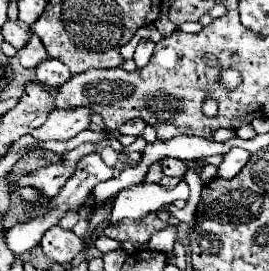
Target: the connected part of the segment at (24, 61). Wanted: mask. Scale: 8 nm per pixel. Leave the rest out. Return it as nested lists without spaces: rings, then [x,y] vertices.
[[[31,34],[29,42],[19,50],[17,58],[19,58],[21,66],[25,66],[25,68],[35,68],[39,62],[43,62],[43,60],[49,58],[49,56],[47,56],[47,52],[45,52],[45,48],[43,48],[43,42],[41,42],[35,34]]]

